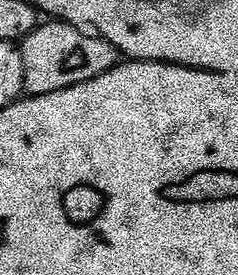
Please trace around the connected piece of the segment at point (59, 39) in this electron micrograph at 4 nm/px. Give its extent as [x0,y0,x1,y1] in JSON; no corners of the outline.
[21,20,121,96]

